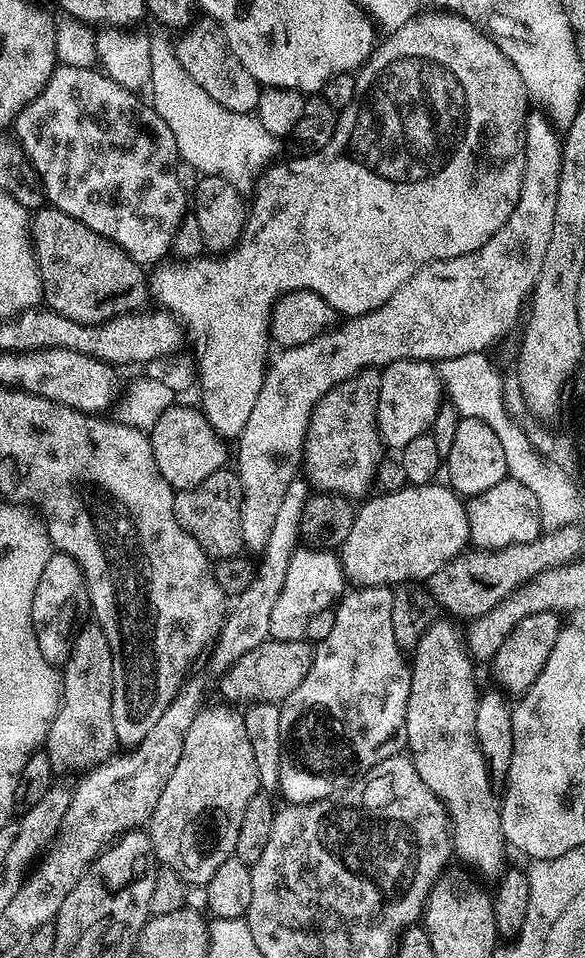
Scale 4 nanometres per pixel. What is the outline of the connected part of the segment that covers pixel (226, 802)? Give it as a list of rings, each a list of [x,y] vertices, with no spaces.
[[[205,706],[196,715],[194,722],[190,722],[190,730],[186,730],[186,742],[182,746],[182,758],[178,758],[178,766],[174,766],[174,774],[170,774],[170,782],[166,782],[166,790],[162,790],[162,798],[158,798],[158,806],[154,806],[152,819],[146,825],[146,831],[148,837],[152,840],[152,848],[156,852],[157,861],[163,867],[174,870],[174,874],[181,876],[184,883],[189,886],[195,886],[195,884],[207,886],[210,878],[214,878],[214,870],[218,870],[218,866],[222,866],[222,862],[226,862],[226,858],[234,855],[238,842],[238,829],[242,826],[242,817],[246,805],[249,804],[250,798],[254,798],[256,792],[261,791],[258,766],[254,766],[254,750],[250,746],[250,734],[246,734],[243,715],[231,707],[223,707],[211,708],[211,706]]]

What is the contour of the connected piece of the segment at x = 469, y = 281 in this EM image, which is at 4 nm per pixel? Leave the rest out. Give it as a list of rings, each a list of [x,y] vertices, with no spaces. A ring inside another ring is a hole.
[[[529,111],[524,119],[524,173],[518,202],[510,218],[506,218],[502,230],[498,230],[490,242],[465,256],[435,260],[422,266],[414,278],[406,281],[385,304],[374,311],[367,312],[365,316],[345,319],[344,325],[341,323],[297,348],[277,351],[277,356],[271,357],[258,402],[254,402],[254,410],[250,410],[250,418],[246,418],[246,426],[239,434],[240,449],[234,452],[234,468],[244,491],[242,538],[247,551],[253,554],[264,551],[270,539],[270,529],[274,526],[274,518],[278,515],[278,506],[286,494],[286,486],[290,486],[290,482],[297,479],[301,471],[312,411],[331,388],[346,382],[346,378],[358,374],[364,368],[387,366],[399,360],[439,362],[458,358],[462,354],[487,353],[491,344],[498,343],[515,326],[519,316],[521,319],[532,287],[536,285],[538,270],[542,270],[542,258],[546,258],[550,233],[554,231],[554,206],[558,202],[562,166],[561,133],[543,111],[537,111]]]

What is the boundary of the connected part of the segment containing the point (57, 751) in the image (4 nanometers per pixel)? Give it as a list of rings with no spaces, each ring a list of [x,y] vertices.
[[[89,622],[82,628],[73,635],[72,649],[62,664],[60,709],[48,731],[46,751],[53,762],[65,760],[72,768],[91,770],[118,748],[112,713],[114,658],[100,624]]]

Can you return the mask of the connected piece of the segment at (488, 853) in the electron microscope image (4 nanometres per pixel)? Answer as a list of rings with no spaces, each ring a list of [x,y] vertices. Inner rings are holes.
[[[437,618],[422,634],[422,642],[414,649],[410,667],[410,698],[406,710],[407,751],[413,766],[418,770],[418,778],[430,786],[430,790],[448,809],[448,818],[452,825],[452,846],[457,857],[461,856],[467,867],[475,870],[481,877],[499,877],[506,867],[504,848],[506,841],[500,825],[500,805],[498,796],[492,793],[494,781],[488,775],[488,767],[482,758],[482,750],[476,741],[474,714],[478,710],[478,687],[476,676],[472,673],[474,661],[466,647],[466,636],[456,623],[448,618]]]

